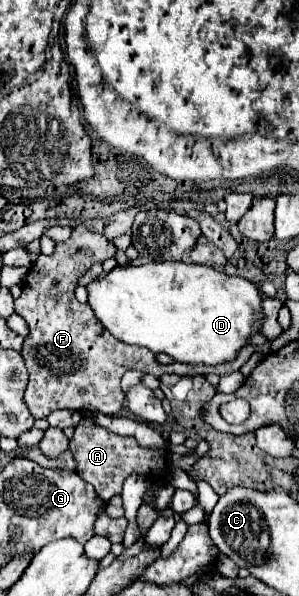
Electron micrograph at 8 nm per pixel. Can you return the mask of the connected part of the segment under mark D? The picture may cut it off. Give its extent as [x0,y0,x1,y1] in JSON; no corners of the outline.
[88,262,260,364]

